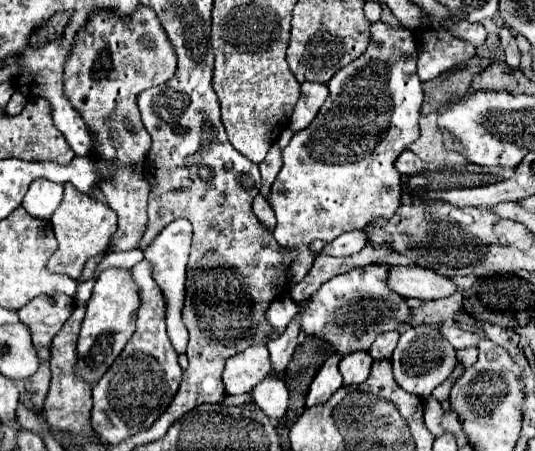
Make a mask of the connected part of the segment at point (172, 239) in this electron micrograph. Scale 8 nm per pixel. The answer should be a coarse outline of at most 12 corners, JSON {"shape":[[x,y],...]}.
{"shape":[[176,219],[144,249],[168,301],[166,327],[178,355],[189,338],[180,313],[192,223]]}

